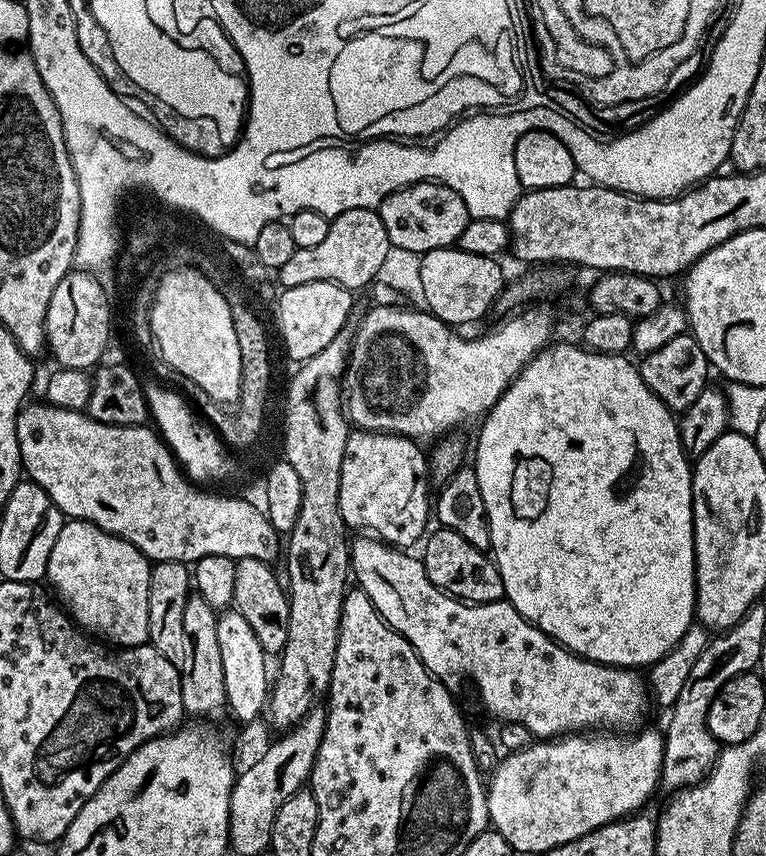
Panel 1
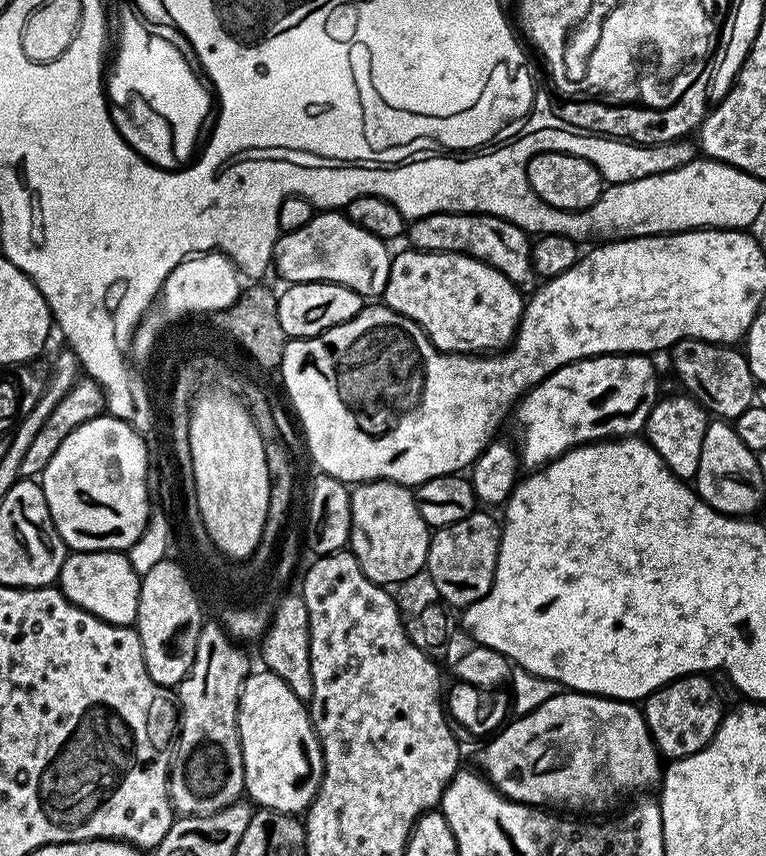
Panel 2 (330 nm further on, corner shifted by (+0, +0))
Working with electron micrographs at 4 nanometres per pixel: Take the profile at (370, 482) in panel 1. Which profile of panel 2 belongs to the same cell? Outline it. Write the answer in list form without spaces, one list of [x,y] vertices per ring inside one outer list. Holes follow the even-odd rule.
[[[371,480],[355,485],[351,493],[350,551],[362,566],[366,578],[381,586],[400,586],[412,575],[425,571],[430,529],[422,514],[418,514],[415,491],[407,484]]]

